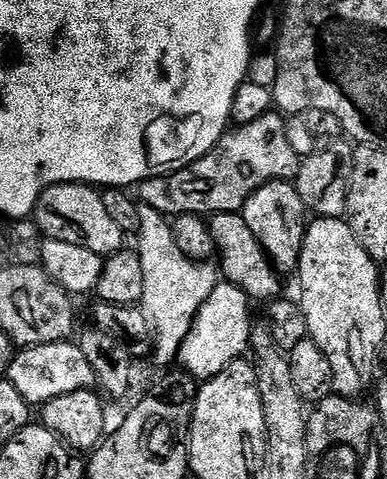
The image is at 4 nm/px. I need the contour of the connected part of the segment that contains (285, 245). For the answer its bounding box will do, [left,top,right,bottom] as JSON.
[242,181,306,271]

